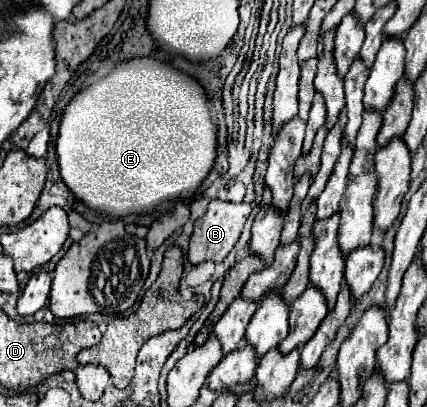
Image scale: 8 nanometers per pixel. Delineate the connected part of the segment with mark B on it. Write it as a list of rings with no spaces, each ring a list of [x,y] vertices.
[[[210,200],[206,214],[194,222],[194,232],[190,236],[190,248],[188,248],[190,264],[200,264],[206,260],[222,262],[228,256],[228,252],[236,246],[236,242],[242,234],[242,228],[250,216],[250,210],[252,208],[246,202],[232,204],[232,202],[224,202],[224,200]]]

